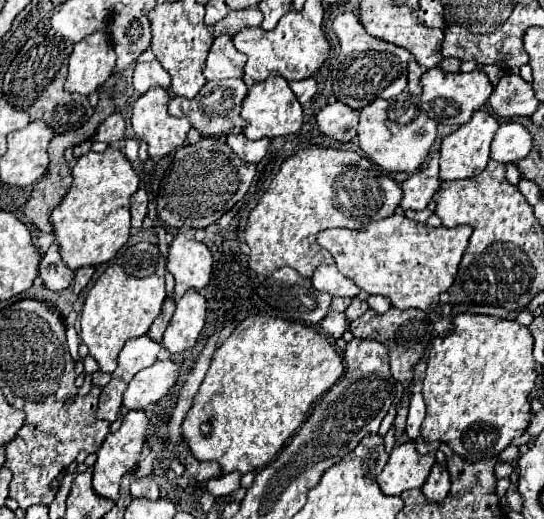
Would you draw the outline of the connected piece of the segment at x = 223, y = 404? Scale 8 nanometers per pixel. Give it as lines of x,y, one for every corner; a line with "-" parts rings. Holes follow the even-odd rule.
263,314
249,316
215,350
205,380
201,382
199,392
195,394
193,408
189,410
181,426
183,438
189,444
195,458
199,458
201,462
203,460
219,462
223,474
235,470
241,474
257,472
277,456
285,440
291,438
295,430
303,424
311,402
325,394
339,380
341,374
343,374
341,356
337,354
337,350
333,348
331,340
325,334
309,326
275,316
-
203,422
211,422
211,434
207,438
199,430

